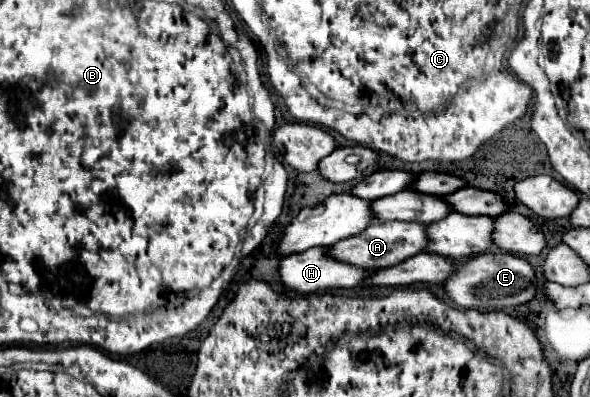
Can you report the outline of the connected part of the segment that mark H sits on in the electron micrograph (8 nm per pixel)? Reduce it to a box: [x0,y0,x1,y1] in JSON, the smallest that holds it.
[277,248,375,294]

